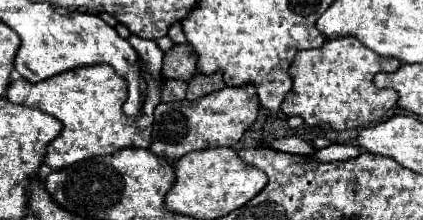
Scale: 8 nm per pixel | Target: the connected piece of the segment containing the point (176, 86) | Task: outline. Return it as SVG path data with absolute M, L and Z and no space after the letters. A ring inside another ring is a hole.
M170 79L170 81L166 81L166 85L162 89L162 101L176 101L176 99L182 101L186 97L186 89L188 89L188 83Z

